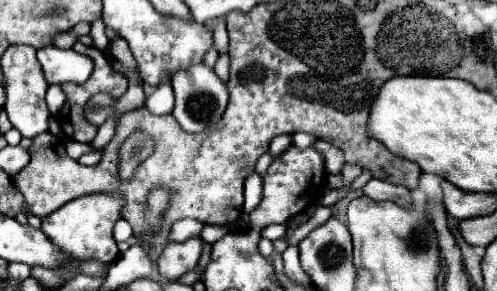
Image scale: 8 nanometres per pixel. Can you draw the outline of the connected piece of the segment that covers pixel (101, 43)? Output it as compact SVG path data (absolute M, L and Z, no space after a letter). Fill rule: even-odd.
M99 17L97 21L91 23L91 38L93 40L93 45L97 49L107 51L107 48L109 47L109 39L107 39L107 35L105 35L105 23L103 23L101 17Z

